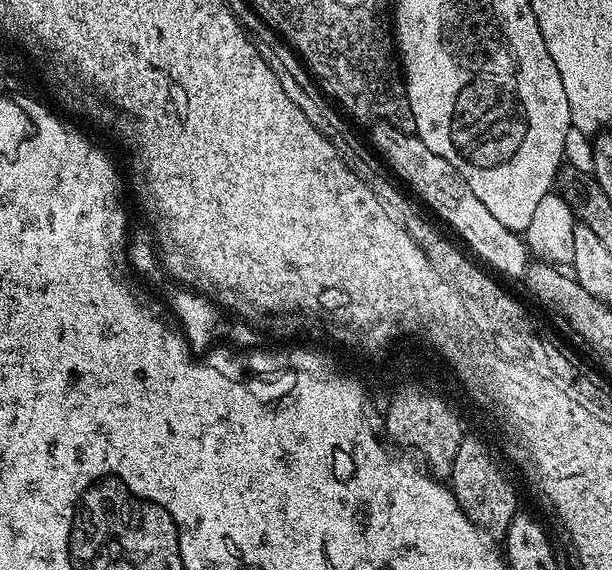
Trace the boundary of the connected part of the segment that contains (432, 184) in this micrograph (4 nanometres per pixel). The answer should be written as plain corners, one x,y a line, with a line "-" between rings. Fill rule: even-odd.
379,121
375,126
378,127
371,132
369,145
387,167
390,165
394,169
395,176
407,182
414,189
415,196
470,245
469,253
479,263
487,262
492,269
510,278
521,279
528,265
525,241
515,231
504,228
504,224
500,224
500,220
496,220
496,216
484,208
484,203
474,195
472,188
468,188
464,176
460,176
460,172
456,172
456,168
452,168
444,156
436,156
436,152
432,152
432,148
428,148
428,144
424,144
417,134
401,131
385,121

